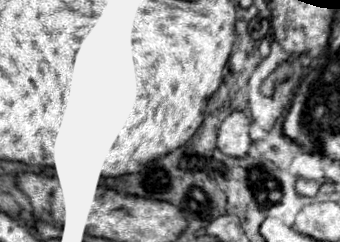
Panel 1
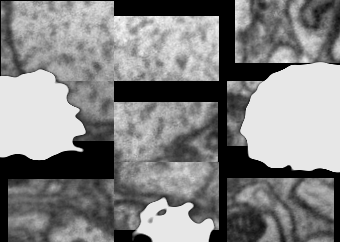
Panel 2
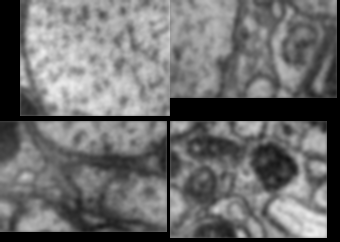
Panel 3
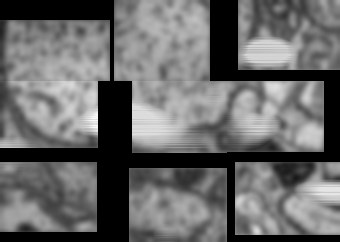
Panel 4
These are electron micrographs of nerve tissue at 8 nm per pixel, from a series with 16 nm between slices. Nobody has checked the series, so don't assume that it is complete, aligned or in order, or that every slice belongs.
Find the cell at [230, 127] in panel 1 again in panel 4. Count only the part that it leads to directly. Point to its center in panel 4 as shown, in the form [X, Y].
[243, 113]

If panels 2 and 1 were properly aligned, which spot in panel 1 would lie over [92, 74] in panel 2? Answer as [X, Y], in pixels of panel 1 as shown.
[28, 91]

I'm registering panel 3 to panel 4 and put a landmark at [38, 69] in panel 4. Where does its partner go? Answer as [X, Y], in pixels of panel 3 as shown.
[60, 52]

